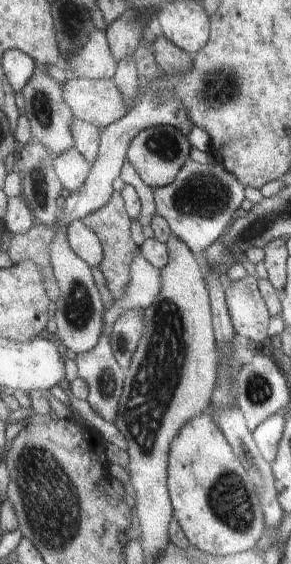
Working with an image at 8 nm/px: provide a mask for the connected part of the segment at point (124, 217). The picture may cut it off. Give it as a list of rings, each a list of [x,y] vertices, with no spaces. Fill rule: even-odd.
[[[115,191],[110,203],[106,207],[83,217],[81,220],[89,228],[92,228],[96,235],[99,235],[103,250],[105,251],[104,261],[99,268],[107,276],[108,285],[115,295],[115,301],[118,301],[120,298],[123,298],[124,294],[127,294],[127,285],[131,281],[131,267],[137,253],[140,251],[140,247],[132,239],[130,223],[132,223],[133,219],[125,206],[124,196],[121,192]]]

